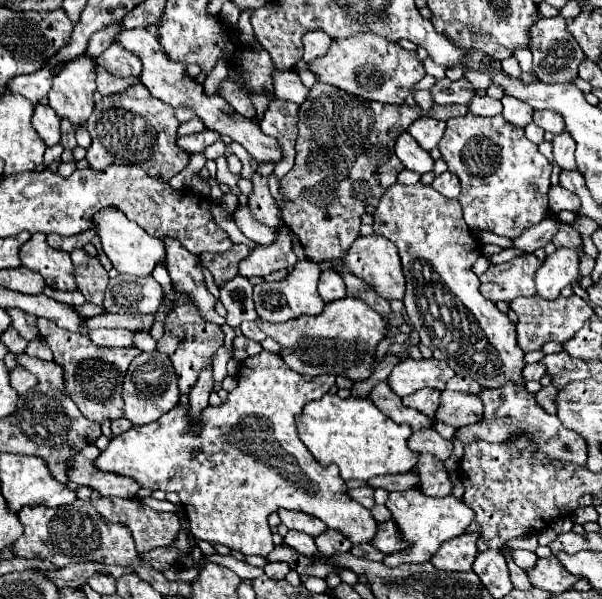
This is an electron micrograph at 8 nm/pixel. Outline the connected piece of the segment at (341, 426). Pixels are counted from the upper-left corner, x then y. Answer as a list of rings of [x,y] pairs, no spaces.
[[[326,393],[324,397],[304,405],[296,427],[302,443],[314,459],[324,467],[330,463],[338,465],[344,481],[368,481],[378,475],[408,473],[418,461],[418,455],[406,447],[406,439],[412,435],[410,427],[394,423],[374,403],[370,403],[370,399],[352,395],[348,399],[340,399],[338,395]]]

